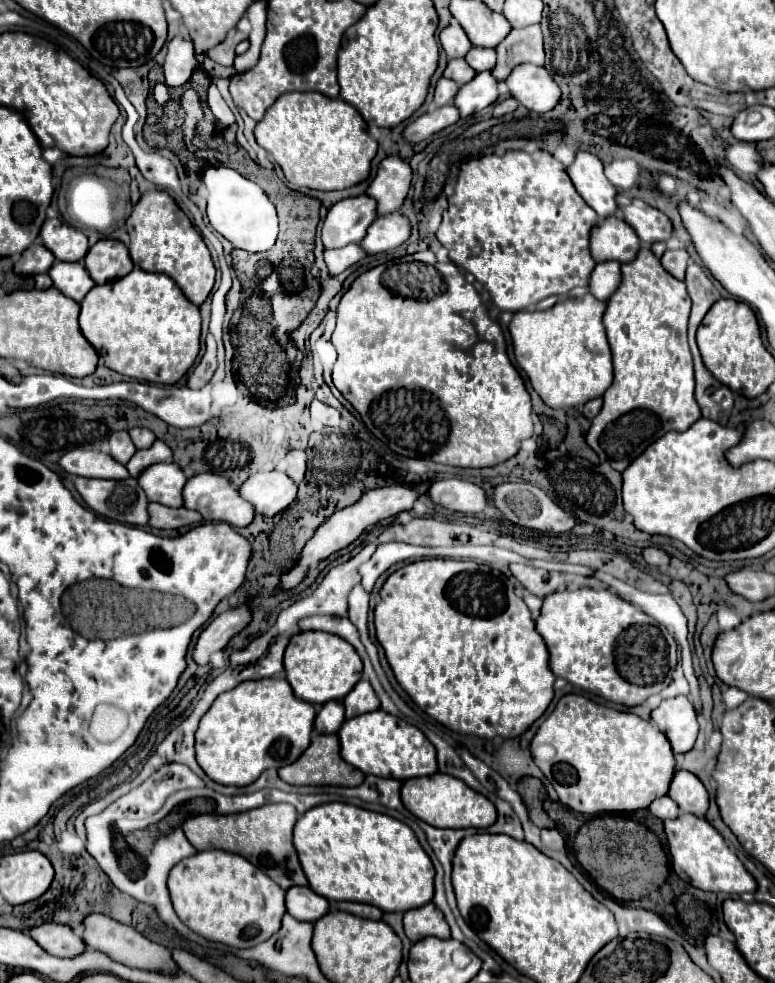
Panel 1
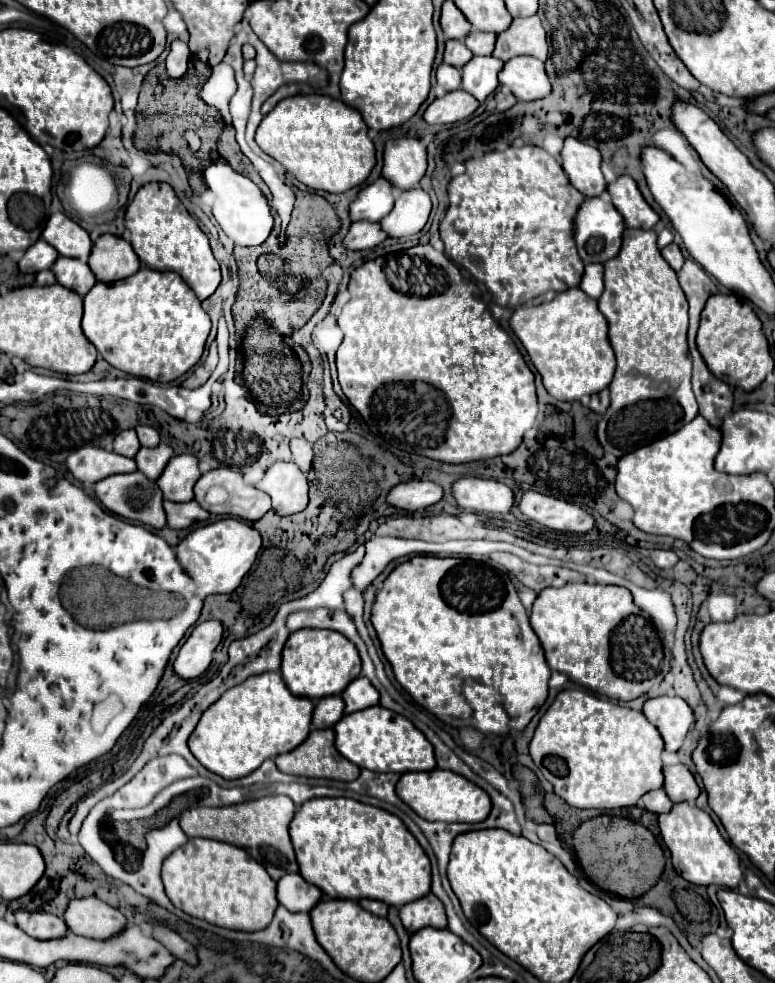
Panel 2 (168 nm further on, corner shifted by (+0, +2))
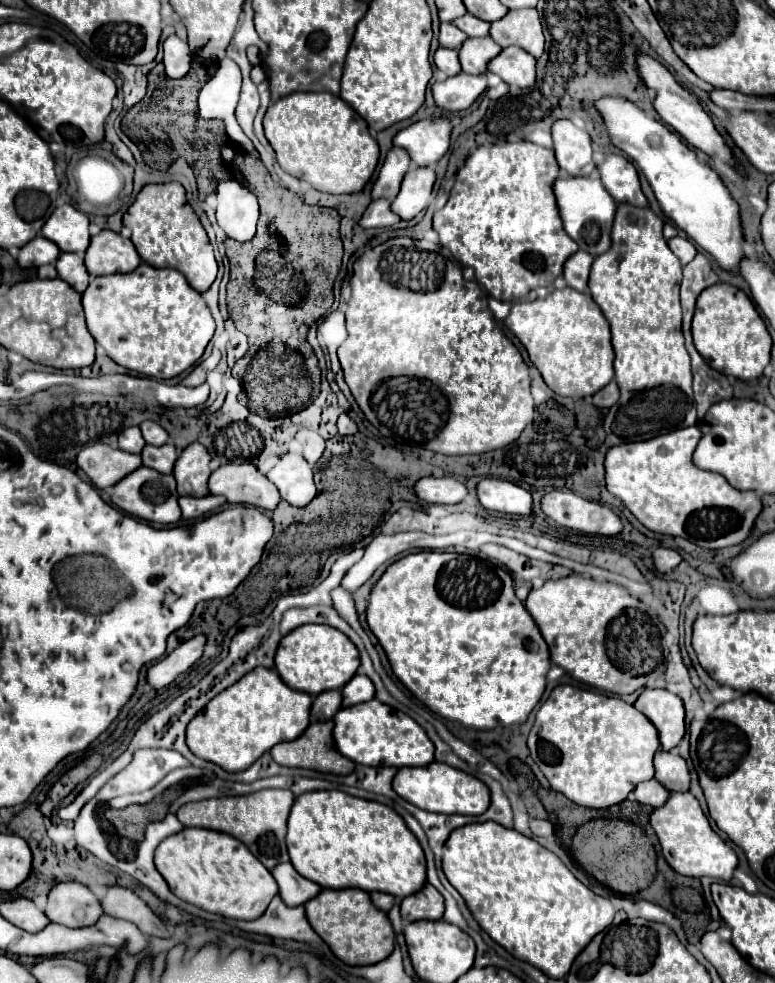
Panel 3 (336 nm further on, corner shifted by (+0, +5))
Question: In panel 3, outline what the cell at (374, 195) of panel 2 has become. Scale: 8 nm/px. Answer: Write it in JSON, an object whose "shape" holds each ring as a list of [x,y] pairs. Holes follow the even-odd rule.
{"shape":[[[393,147],[387,157],[385,157],[385,163],[379,171],[379,177],[373,185],[373,199],[377,197],[397,197],[399,193],[399,185],[405,177],[405,173],[409,171],[411,167],[411,157],[405,149],[401,147]]]}

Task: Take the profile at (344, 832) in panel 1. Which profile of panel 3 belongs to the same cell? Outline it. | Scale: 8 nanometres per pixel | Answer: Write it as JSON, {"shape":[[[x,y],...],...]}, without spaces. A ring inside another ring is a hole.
{"shape":[[[311,791],[295,799],[287,819],[287,851],[297,873],[321,887],[357,887],[363,891],[393,893],[403,899],[425,885],[425,855],[403,817],[387,805],[359,799],[343,791]]]}

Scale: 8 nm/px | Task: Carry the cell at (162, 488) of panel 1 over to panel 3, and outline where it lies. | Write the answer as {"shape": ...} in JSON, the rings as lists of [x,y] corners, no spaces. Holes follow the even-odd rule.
{"shape":[[[191,443],[183,449],[179,455],[173,475],[177,479],[177,491],[179,495],[193,495],[193,497],[205,497],[209,495],[209,467],[211,455],[201,443]]]}

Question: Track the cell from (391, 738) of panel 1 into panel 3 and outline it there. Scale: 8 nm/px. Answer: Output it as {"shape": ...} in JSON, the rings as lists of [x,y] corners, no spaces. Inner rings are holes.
{"shape":[[[371,699],[357,703],[353,707],[343,707],[335,717],[335,747],[341,755],[349,757],[355,763],[367,766],[393,765],[393,767],[417,767],[433,761],[433,743],[427,733],[405,713]]]}

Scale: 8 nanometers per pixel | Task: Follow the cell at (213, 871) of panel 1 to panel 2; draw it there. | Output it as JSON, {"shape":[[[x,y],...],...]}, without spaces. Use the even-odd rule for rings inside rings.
{"shape":[[[191,838],[163,862],[163,884],[169,900],[185,914],[209,924],[237,930],[259,932],[267,928],[279,906],[277,882],[243,848],[217,840]]]}

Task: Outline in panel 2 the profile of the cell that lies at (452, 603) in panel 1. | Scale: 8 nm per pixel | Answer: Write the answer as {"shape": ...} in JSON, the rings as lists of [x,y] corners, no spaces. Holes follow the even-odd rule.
{"shape":[[[439,556],[409,558],[407,562],[399,564],[385,578],[383,588],[379,590],[375,604],[373,604],[373,610],[371,610],[371,622],[373,622],[373,628],[375,628],[377,638],[381,642],[383,654],[393,666],[397,682],[411,694],[411,698],[419,706],[423,706],[425,710],[435,714],[441,722],[445,722],[453,728],[471,726],[471,728],[477,728],[483,734],[497,734],[497,736],[509,734],[513,730],[525,730],[525,726],[533,720],[533,716],[539,712],[539,708],[547,700],[547,682],[549,682],[551,670],[545,662],[543,648],[539,646],[539,638],[529,624],[529,614],[525,612],[525,608],[523,608],[523,604],[517,596],[517,590],[511,582],[509,574],[503,568],[493,568],[487,562],[477,562],[477,560],[471,560],[471,558],[439,558]]]}

